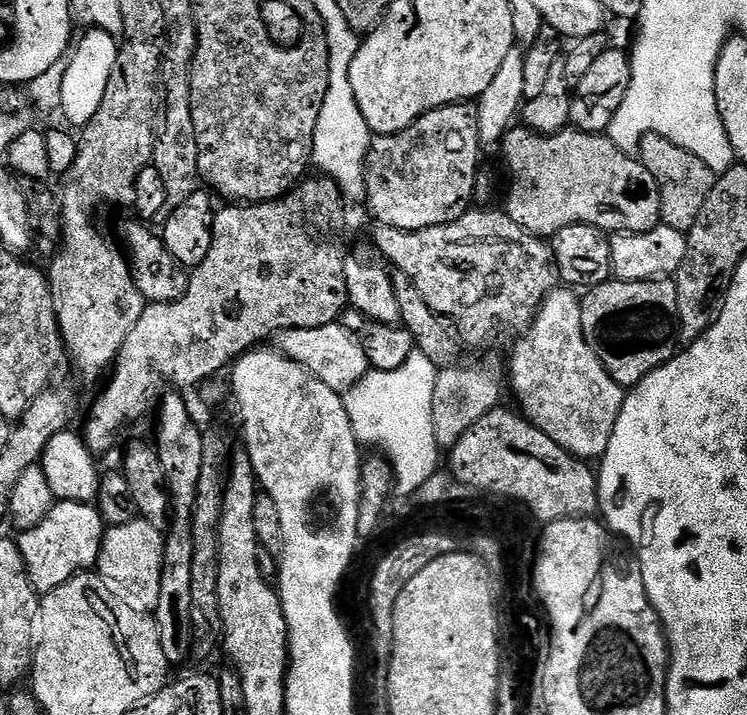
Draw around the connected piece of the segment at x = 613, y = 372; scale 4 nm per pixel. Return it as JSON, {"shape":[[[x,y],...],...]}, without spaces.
{"shape":[[[672,278],[659,280],[610,279],[583,293],[582,330],[602,366],[621,388],[631,390],[646,374],[658,370],[676,355],[680,340],[678,290]]]}

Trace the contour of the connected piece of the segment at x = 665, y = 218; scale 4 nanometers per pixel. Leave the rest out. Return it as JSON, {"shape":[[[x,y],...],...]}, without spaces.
{"shape":[[[649,134],[641,140],[638,158],[658,182],[662,198],[660,219],[663,227],[686,234],[692,229],[694,222],[698,222],[698,214],[702,214],[702,206],[706,206],[706,198],[710,198],[710,190],[714,190],[716,185],[717,173],[712,172],[710,166],[702,162],[702,158],[677,148],[663,136],[655,134]]]}

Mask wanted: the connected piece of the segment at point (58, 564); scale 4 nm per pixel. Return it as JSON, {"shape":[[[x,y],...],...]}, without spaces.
{"shape":[[[65,500],[53,503],[50,514],[46,514],[46,518],[42,518],[34,530],[26,530],[18,536],[22,558],[34,590],[41,594],[52,592],[70,582],[70,578],[95,569],[105,531],[106,525],[100,517],[99,507]]]}

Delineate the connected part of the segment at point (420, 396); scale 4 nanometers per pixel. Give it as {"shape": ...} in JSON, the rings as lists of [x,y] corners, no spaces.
{"shape":[[[419,350],[410,354],[398,370],[369,371],[343,397],[350,426],[361,445],[373,444],[392,466],[397,493],[413,494],[441,467],[442,449],[434,438],[434,386],[438,369]]]}

